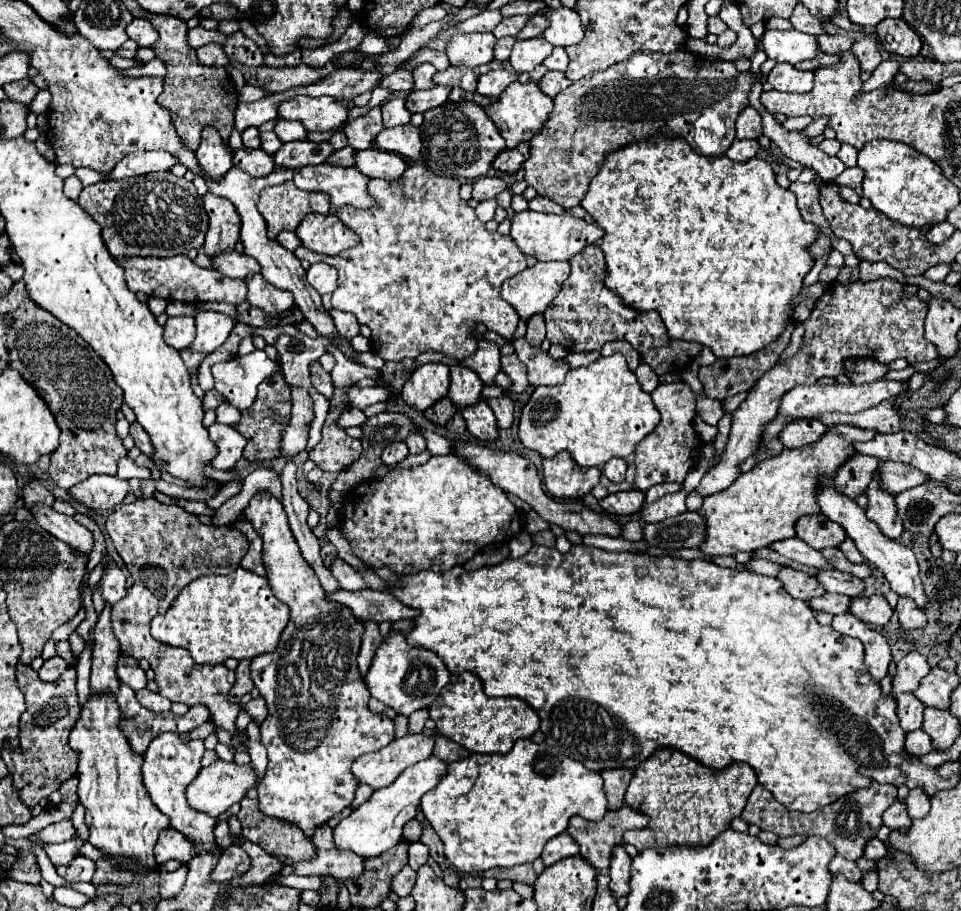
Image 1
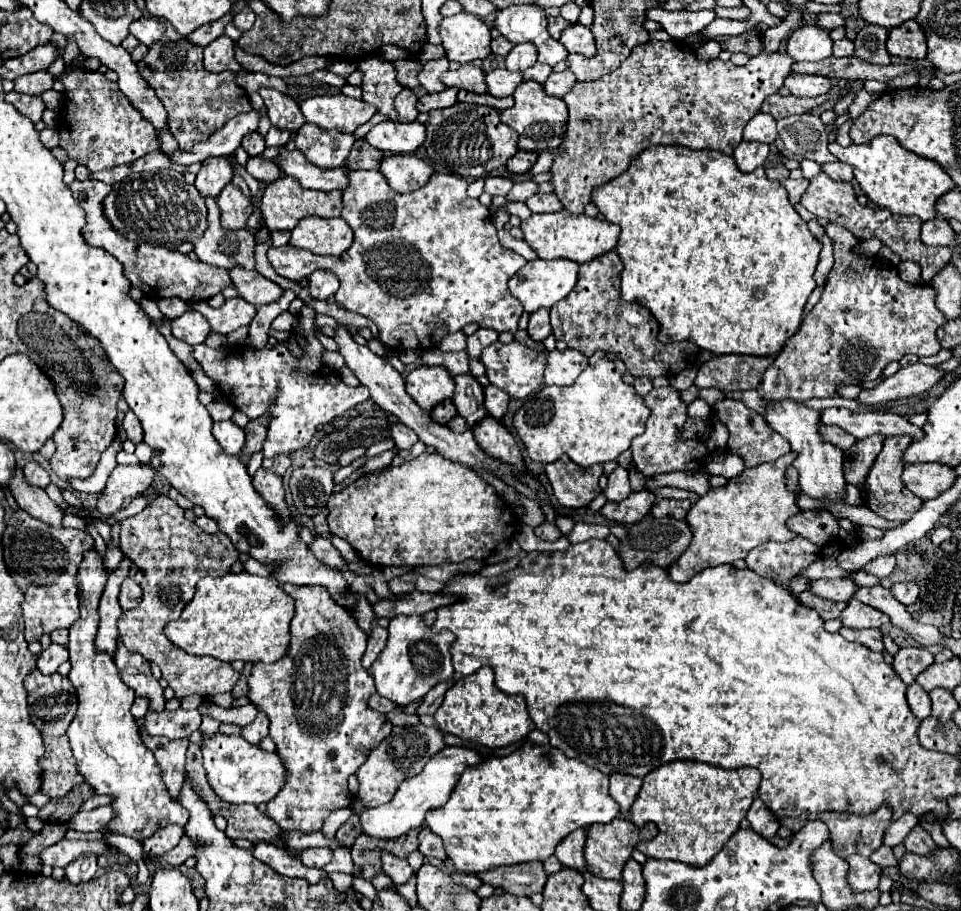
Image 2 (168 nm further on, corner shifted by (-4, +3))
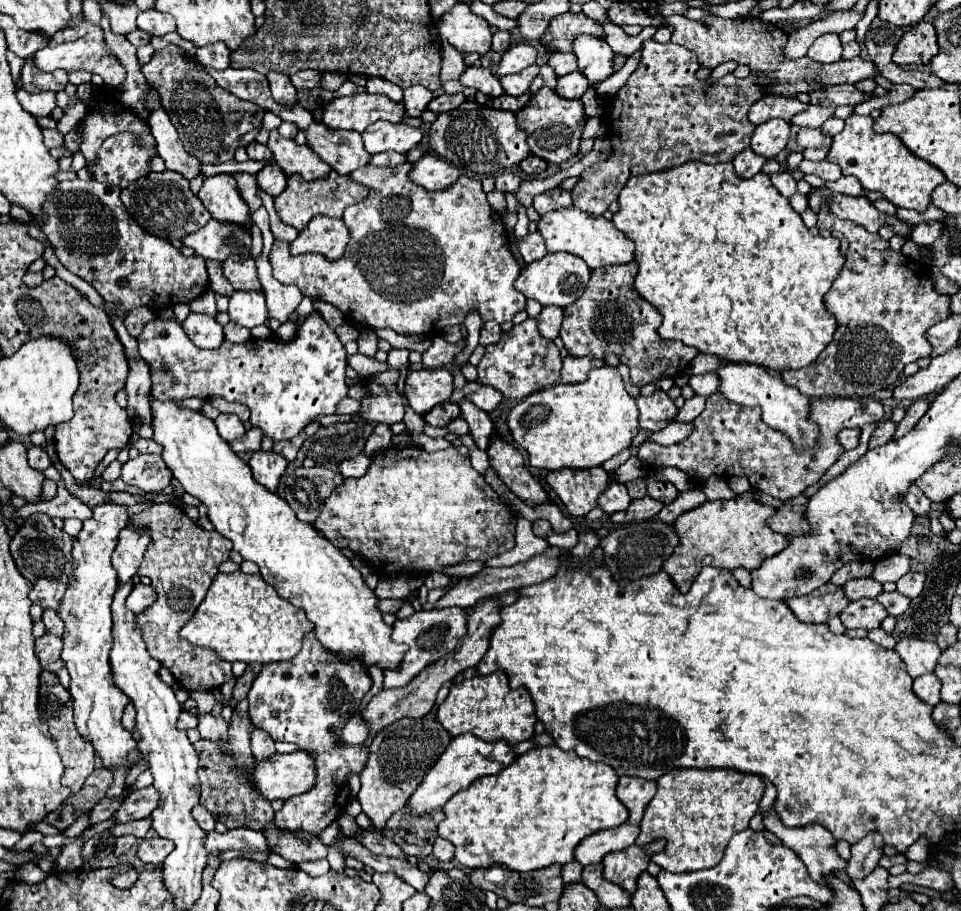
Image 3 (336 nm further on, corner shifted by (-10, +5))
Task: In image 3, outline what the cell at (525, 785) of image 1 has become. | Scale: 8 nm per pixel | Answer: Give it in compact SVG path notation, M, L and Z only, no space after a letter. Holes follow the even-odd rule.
M544 746L544 748L532 748L530 752L526 754L520 754L516 756L516 760L506 766L504 770L500 770L496 776L484 776L484 778L478 778L476 782L472 782L472 786L468 786L466 790L460 790L458 794L454 794L454 798L450 798L446 804L444 804L444 820L438 824L438 834L446 840L450 840L456 848L456 860L466 866L466 868L490 868L492 864L500 864L500 866L506 866L510 870L516 870L516 872L530 872L530 870L538 870L538 868L546 868L550 864L566 864L570 860L574 860L574 848L576 844L592 834L592 832L598 832L598 830L604 830L604 828L614 828L614 826L620 826L622 822L626 822L628 818L628 810L626 806L622 806L622 802L616 798L616 782L618 782L618 774L616 770L612 770L610 766L604 766L602 762L590 762L588 758L580 758L578 754L572 754L570 752L564 752L560 750L558 746Z

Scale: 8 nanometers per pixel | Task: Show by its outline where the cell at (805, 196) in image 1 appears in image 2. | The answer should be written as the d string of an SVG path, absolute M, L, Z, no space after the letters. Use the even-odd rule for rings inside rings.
M786 178L786 180L780 180L780 184L786 188L786 192L788 192L788 200L790 200L792 204L798 204L802 192L806 190L806 178L800 178L800 180Z

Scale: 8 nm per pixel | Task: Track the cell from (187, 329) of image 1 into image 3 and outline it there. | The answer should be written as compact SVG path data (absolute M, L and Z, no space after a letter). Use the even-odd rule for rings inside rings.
M192 312L184 322L182 328L186 336L198 346L198 348L218 348L224 342L222 326L216 322L216 318L208 314L196 314Z

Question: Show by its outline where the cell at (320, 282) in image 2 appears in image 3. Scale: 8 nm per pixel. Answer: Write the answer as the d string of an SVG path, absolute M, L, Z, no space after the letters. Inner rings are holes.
M320 310L306 316L298 326L296 338L284 344L250 338L244 344L222 342L216 350L202 350L190 342L176 320L162 318L146 324L136 340L142 360L152 370L152 394L156 398L184 400L190 396L222 396L228 402L244 404L252 412L252 426L260 426L274 442L294 438L316 418L334 414L338 402L348 396L346 350Z

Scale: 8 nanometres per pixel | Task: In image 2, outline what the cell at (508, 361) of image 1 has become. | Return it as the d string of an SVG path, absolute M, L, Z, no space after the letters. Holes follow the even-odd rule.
M512 340L510 344L502 344L502 342L494 342L488 348L482 350L480 362L486 368L486 378L490 380L490 384L498 386L500 390L508 392L510 398L526 398L528 394L536 392L542 382L544 382L544 368L546 368L546 358L548 358L548 350L534 350L522 342Z

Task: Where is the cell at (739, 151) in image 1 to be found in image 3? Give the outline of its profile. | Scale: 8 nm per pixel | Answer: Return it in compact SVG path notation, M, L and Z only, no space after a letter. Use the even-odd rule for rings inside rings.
M748 148L748 150L740 152L740 154L734 158L732 164L734 164L736 174L738 174L740 178L752 178L754 174L760 172L760 168L764 166L764 162L766 162L764 156L756 154L752 148Z

